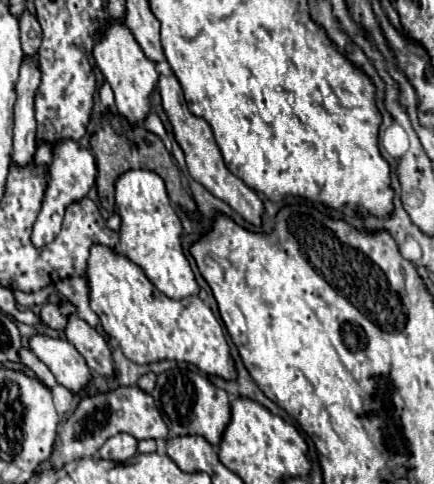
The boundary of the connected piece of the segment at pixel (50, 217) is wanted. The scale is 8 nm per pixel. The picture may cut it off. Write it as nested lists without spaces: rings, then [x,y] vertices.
[[[61,140],[55,144],[53,160],[49,164],[49,184],[45,188],[43,206],[33,226],[33,236],[31,236],[35,246],[49,244],[59,234],[67,206],[87,196],[87,192],[95,186],[95,176],[97,176],[97,164],[89,148],[83,148],[79,142],[73,142],[73,140]]]

